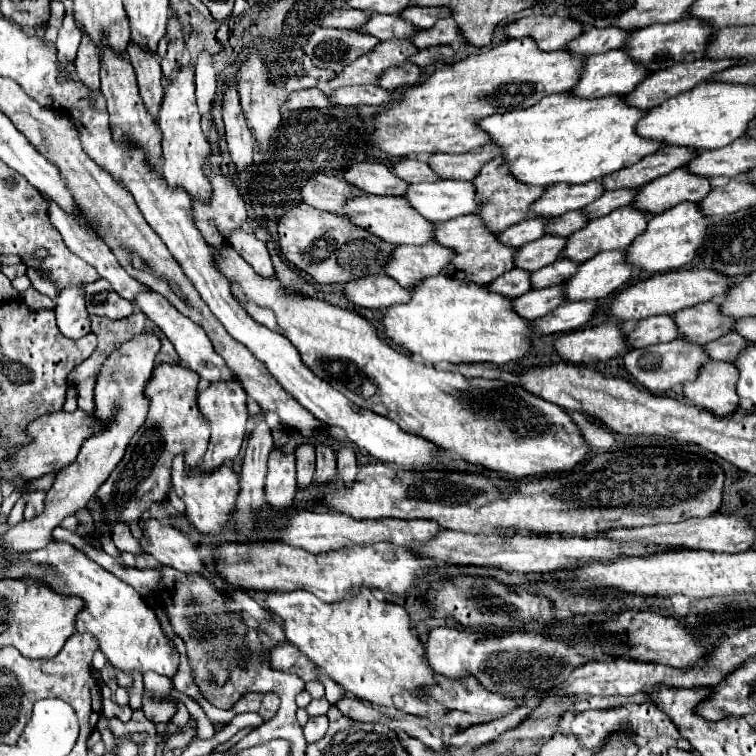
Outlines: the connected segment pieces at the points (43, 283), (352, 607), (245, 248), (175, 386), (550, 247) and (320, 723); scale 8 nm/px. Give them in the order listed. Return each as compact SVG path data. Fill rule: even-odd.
M28 267L26 275L30 277L32 285L34 285L42 295L48 295L50 299L56 297L56 287L54 287L54 283L50 283L50 279L46 279L46 275L42 275L42 271L34 271L32 267Z
M360 587L350 599L338 603L324 603L304 589L270 591L264 603L270 613L282 619L286 639L344 691L372 705L396 707L410 715L440 719L446 713L434 699L418 695L418 687L434 683L434 671L424 661L424 645L412 635L402 605L378 601L368 587Z
M238 229L230 235L230 245L238 251L238 255L242 255L244 261L248 261L248 265L258 275L268 277L268 279L276 277L276 271L274 271L274 265L272 265L272 259L264 241L256 239L252 233Z
M162 363L154 369L148 385L146 397L150 399L150 411L144 425L132 437L126 455L118 463L118 467L110 473L106 483L98 489L96 497L106 507L106 515L110 527L116 521L138 521L144 511L156 501L166 497L170 485L170 465L174 455L186 453L186 467L196 467L206 453L210 439L210 423L202 417L196 405L196 387L200 377L178 365L178 363Z
M544 235L542 239L522 245L518 249L518 255L514 257L514 263L516 263L516 267L534 273L534 271L554 263L558 259L562 247L566 247L566 239L562 239L558 235Z
M322 715L322 717L310 717L306 727L304 727L304 737L308 743L314 743L314 741L320 741L324 737L328 729L328 717Z

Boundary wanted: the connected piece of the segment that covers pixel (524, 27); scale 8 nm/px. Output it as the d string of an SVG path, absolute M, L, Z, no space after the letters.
M530 15L510 23L510 27L506 29L506 35L510 39L534 37L542 51L556 51L556 49L564 49L568 43L578 39L582 31L584 27L570 17Z

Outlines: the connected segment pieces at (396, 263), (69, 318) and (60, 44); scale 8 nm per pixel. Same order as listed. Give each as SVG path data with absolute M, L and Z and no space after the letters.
M440 243L398 245L392 253L392 261L384 267L384 273L410 289L426 277L442 275L442 269L450 265L450 259L454 259L454 251Z
M76 283L74 287L64 287L56 299L56 321L58 329L72 339L78 339L90 333L90 319L86 313L84 285Z
M68 11L66 17L64 17L64 21L62 21L62 27L58 31L58 39L56 39L58 61L62 63L62 67L68 67L70 63L76 61L80 39L82 39L82 33L80 33L80 29L74 23L72 13Z

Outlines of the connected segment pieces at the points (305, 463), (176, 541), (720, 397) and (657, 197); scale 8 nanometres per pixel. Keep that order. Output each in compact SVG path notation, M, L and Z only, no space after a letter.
M302 443L296 449L296 471L298 471L298 485L306 487L312 483L314 475L314 445Z
M158 519L142 521L142 535L138 541L142 551L154 555L162 565L174 567L182 573L202 573L204 569L194 545L180 531Z
M710 361L702 367L696 381L684 383L684 395L716 417L730 417L738 409L738 369L734 363Z
M686 167L674 169L668 175L662 175L650 181L646 187L638 191L638 199L634 199L634 207L648 211L652 215L662 213L682 201L700 203L702 197L710 193L712 185L708 177L694 175Z

